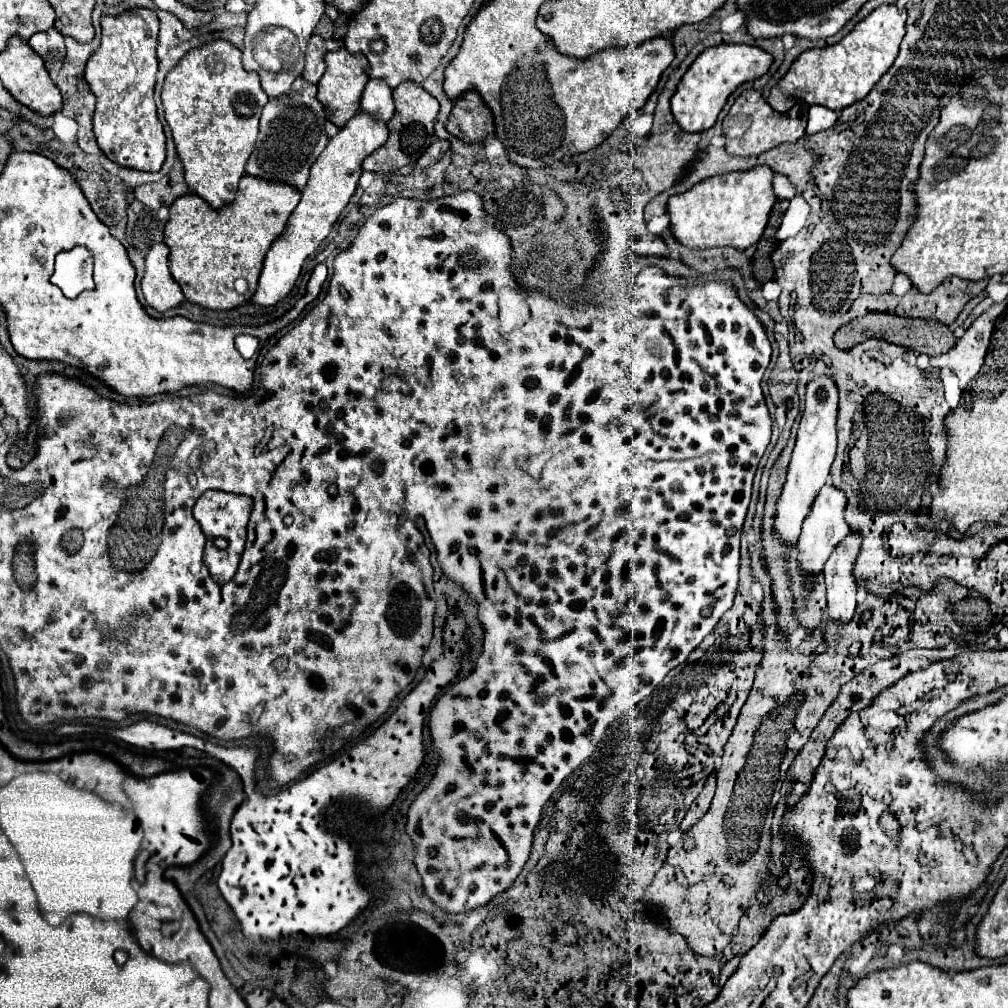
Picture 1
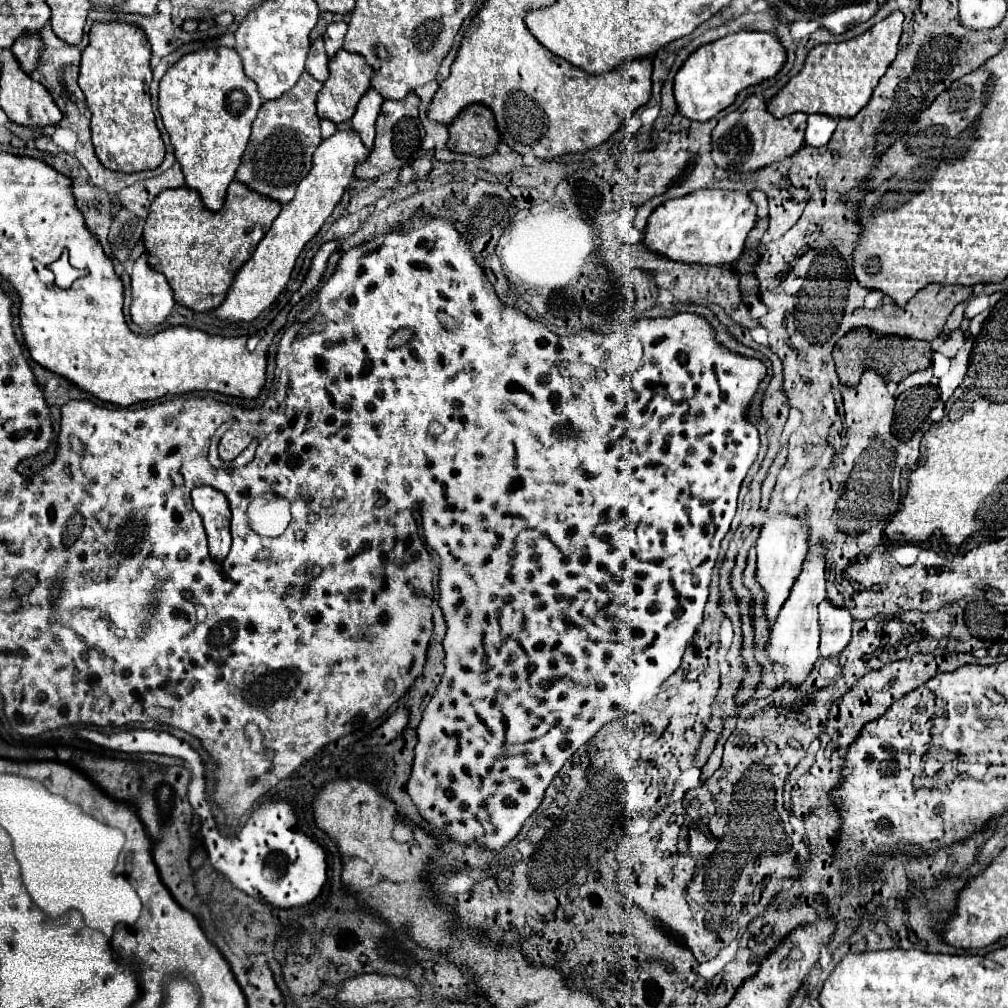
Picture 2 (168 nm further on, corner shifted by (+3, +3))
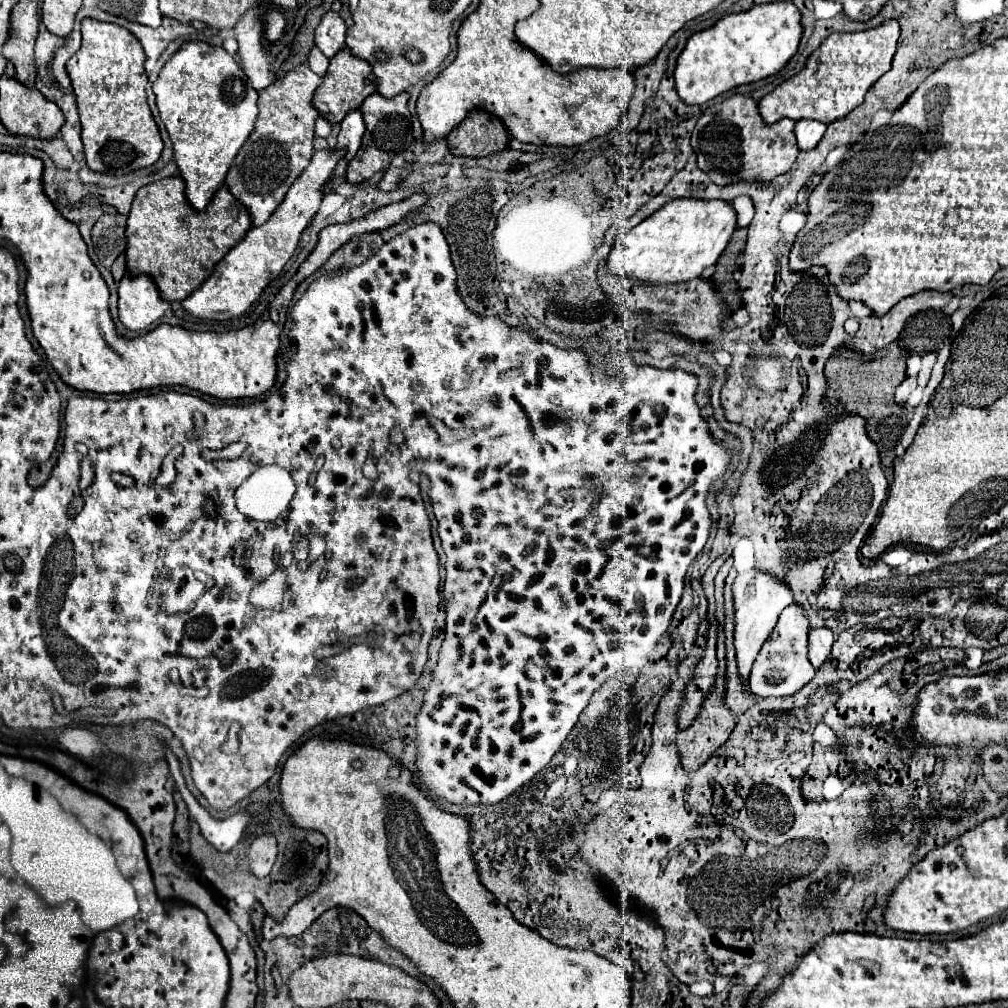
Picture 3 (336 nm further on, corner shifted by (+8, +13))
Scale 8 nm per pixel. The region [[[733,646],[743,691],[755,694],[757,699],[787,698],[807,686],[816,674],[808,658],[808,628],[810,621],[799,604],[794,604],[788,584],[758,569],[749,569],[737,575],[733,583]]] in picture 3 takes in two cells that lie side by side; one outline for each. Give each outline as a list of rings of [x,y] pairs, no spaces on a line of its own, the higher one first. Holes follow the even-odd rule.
[[[749,569],[741,575],[737,575],[733,583],[733,646],[735,648],[735,657],[737,660],[737,669],[739,677],[743,680],[743,691],[752,694],[749,685],[749,676],[753,670],[753,664],[757,658],[758,652],[769,634],[775,628],[779,617],[790,605],[794,604],[793,595],[788,584],[770,574],[765,574],[758,569]]]
[[[792,604],[782,611],[769,638],[763,643],[761,652],[750,672],[749,685],[757,699],[787,698],[807,686],[816,674],[808,658],[808,628],[810,621],[799,604]]]

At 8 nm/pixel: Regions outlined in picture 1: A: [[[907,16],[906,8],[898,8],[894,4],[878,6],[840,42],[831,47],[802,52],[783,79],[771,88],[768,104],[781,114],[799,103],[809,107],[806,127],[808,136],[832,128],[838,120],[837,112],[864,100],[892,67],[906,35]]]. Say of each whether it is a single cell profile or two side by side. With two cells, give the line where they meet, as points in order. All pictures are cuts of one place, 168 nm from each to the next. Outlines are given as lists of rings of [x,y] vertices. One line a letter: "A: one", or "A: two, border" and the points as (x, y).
A: two, border (809, 107), (823, 106), (836, 113)

